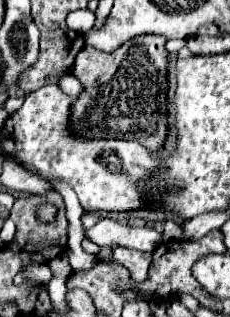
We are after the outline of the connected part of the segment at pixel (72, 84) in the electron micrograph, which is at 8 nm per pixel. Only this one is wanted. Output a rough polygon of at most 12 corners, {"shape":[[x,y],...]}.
{"shape":[[63,75],[57,83],[63,93],[77,99],[83,85],[73,75]]}

